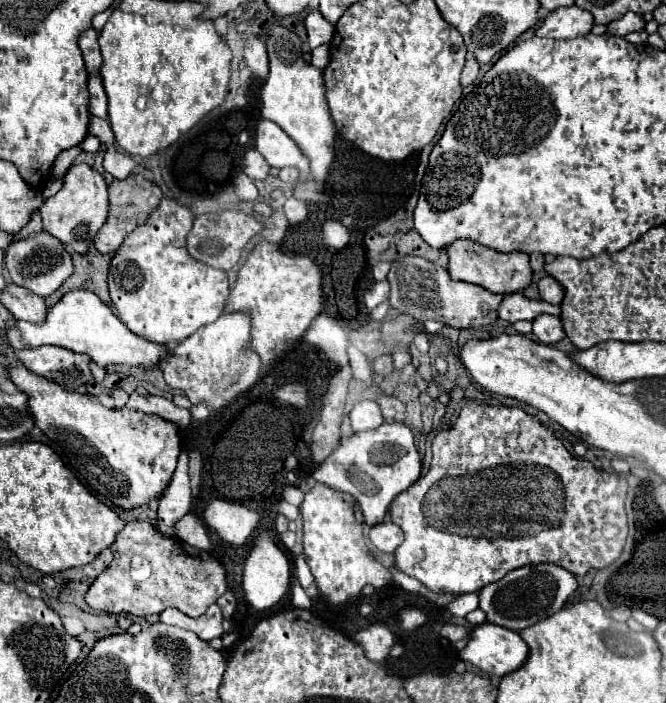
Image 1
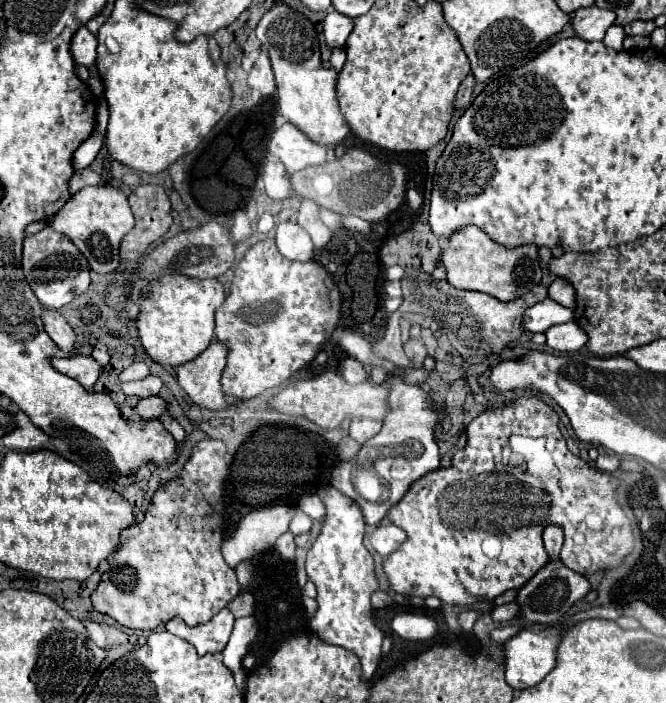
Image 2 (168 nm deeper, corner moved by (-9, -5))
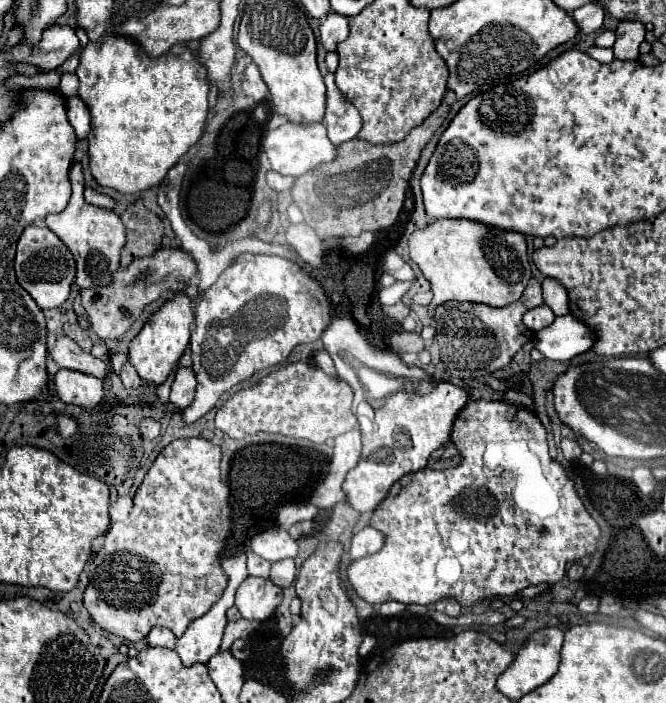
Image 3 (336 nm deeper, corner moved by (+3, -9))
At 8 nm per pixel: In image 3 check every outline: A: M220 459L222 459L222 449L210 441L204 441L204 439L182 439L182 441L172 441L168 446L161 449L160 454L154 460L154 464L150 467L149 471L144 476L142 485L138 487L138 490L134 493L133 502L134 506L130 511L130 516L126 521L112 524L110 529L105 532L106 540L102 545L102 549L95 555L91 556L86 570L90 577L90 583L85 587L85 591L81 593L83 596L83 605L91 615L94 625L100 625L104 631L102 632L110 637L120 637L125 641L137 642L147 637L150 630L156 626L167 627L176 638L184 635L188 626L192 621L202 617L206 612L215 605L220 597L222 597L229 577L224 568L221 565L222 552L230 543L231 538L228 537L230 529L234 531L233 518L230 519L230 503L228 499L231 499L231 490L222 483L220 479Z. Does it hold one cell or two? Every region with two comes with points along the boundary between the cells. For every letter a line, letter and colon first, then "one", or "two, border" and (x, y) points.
A: one

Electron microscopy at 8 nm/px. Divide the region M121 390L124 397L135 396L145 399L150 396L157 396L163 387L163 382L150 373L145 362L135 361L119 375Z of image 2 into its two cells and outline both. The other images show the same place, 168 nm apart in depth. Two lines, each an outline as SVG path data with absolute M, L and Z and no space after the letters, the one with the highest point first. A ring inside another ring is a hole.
M135 361L132 362L121 375L119 375L119 381L121 384L126 384L129 382L144 380L150 375L150 370L145 365L145 362L140 363L140 361Z
M152 374L144 380L121 384L124 397L135 396L139 399L157 396L162 387L163 382Z

